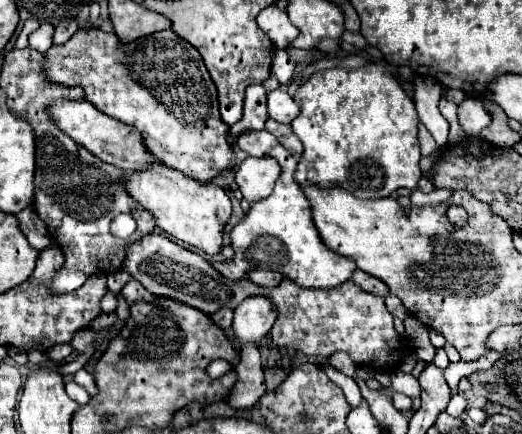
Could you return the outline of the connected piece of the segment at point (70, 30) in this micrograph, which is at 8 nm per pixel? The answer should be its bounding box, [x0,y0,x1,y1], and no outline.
[54,21,78,45]

